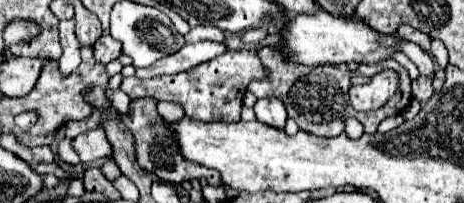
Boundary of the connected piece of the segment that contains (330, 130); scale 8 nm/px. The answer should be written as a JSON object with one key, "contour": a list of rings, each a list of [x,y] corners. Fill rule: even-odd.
{"contour":[[[263,47],[259,49],[259,59],[263,63],[263,69],[267,73],[265,79],[255,79],[249,83],[249,91],[255,97],[279,97],[291,119],[297,121],[299,129],[317,137],[337,137],[343,133],[345,129],[345,119],[347,117],[355,117],[363,123],[367,133],[375,133],[377,125],[389,117],[389,115],[399,115],[409,103],[411,103],[411,79],[405,73],[405,77],[401,77],[401,85],[397,91],[397,97],[393,97],[385,107],[377,109],[377,111],[369,111],[369,113],[361,113],[355,111],[353,107],[349,107],[349,87],[351,87],[351,77],[353,71],[347,69],[345,63],[341,65],[303,65],[297,61],[289,61],[283,53],[281,47]]]}

